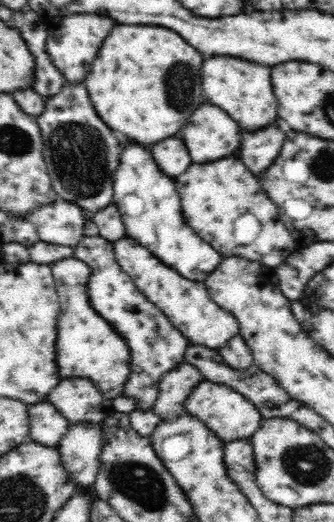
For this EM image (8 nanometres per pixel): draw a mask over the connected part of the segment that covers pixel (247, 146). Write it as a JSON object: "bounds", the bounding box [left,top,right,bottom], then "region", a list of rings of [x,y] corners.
{"bounds":[239,119,285,174],"region":[[[277,119],[273,121],[257,132],[241,132],[239,156],[253,174],[261,174],[279,156],[285,142],[285,131]]]}

